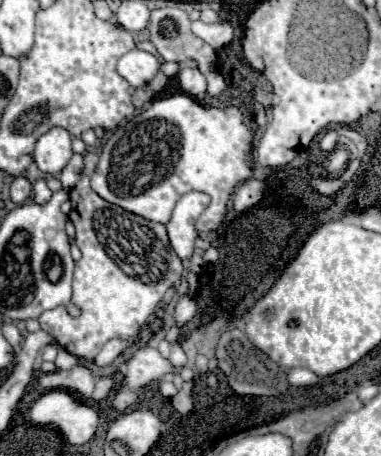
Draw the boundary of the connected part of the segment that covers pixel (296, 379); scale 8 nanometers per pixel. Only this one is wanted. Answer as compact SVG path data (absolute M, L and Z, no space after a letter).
M288 369L286 371L288 375L288 383L294 385L294 387L304 387L304 385L314 385L320 381L318 375L314 375L312 371L308 369Z

